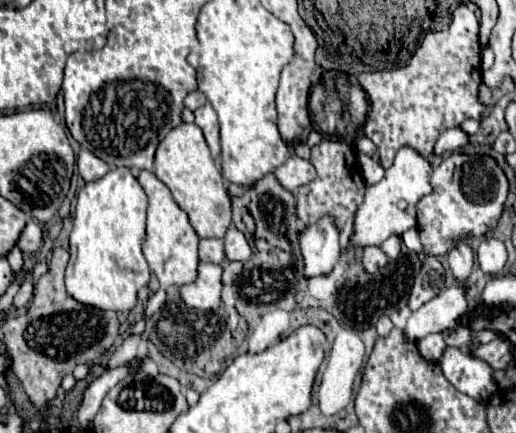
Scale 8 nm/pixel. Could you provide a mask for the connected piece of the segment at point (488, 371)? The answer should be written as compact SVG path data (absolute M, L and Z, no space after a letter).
M447 347L439 359L439 365L445 379L457 391L477 401L487 401L497 391L493 383L493 369L485 361L471 357L457 347Z

